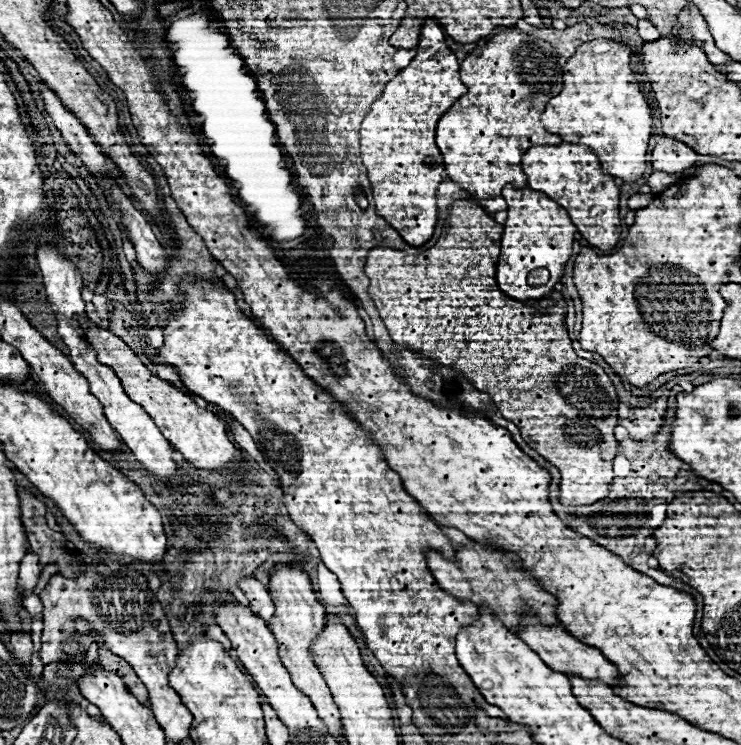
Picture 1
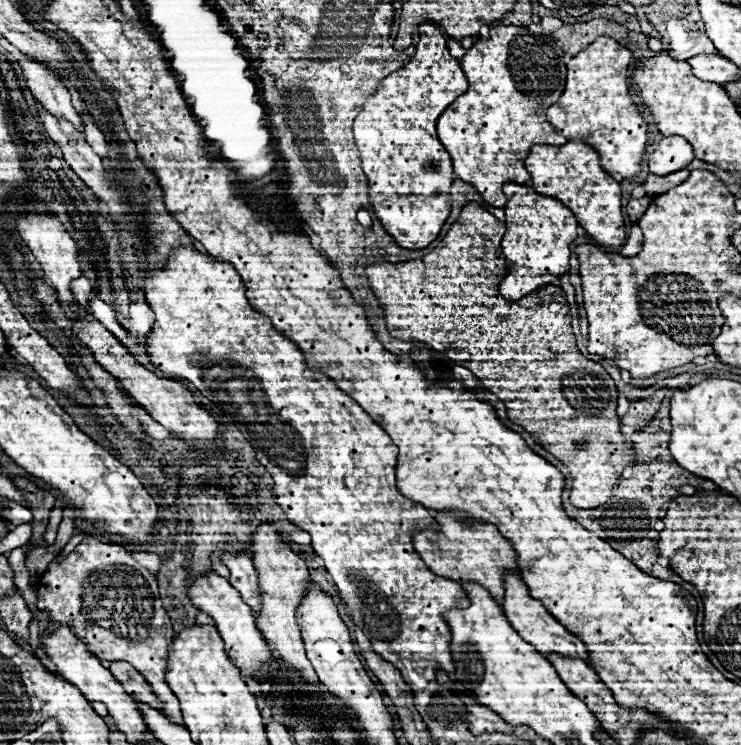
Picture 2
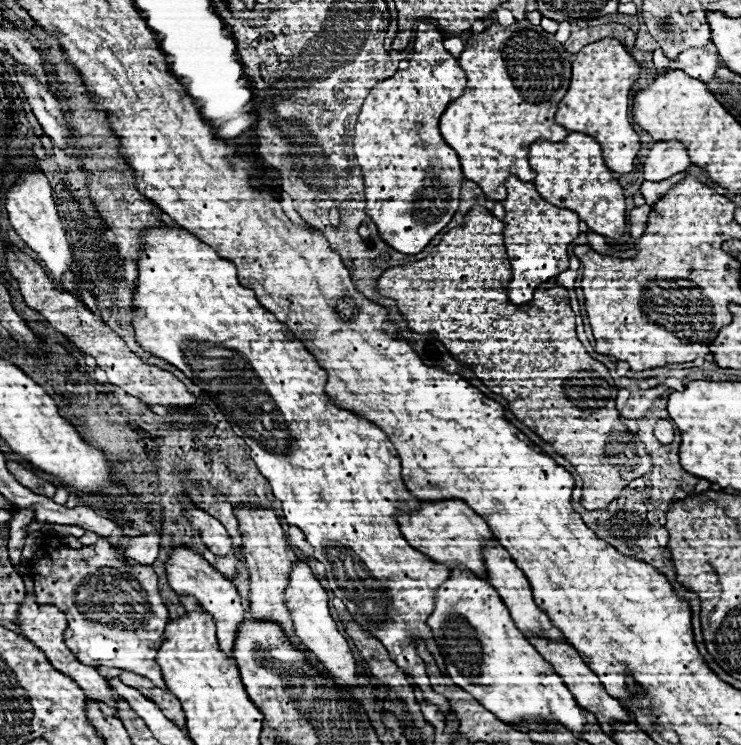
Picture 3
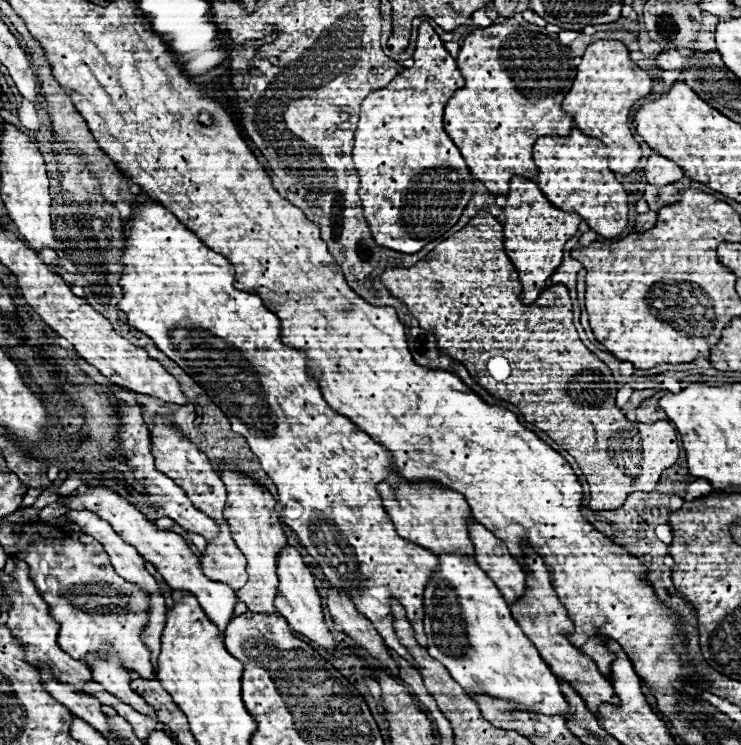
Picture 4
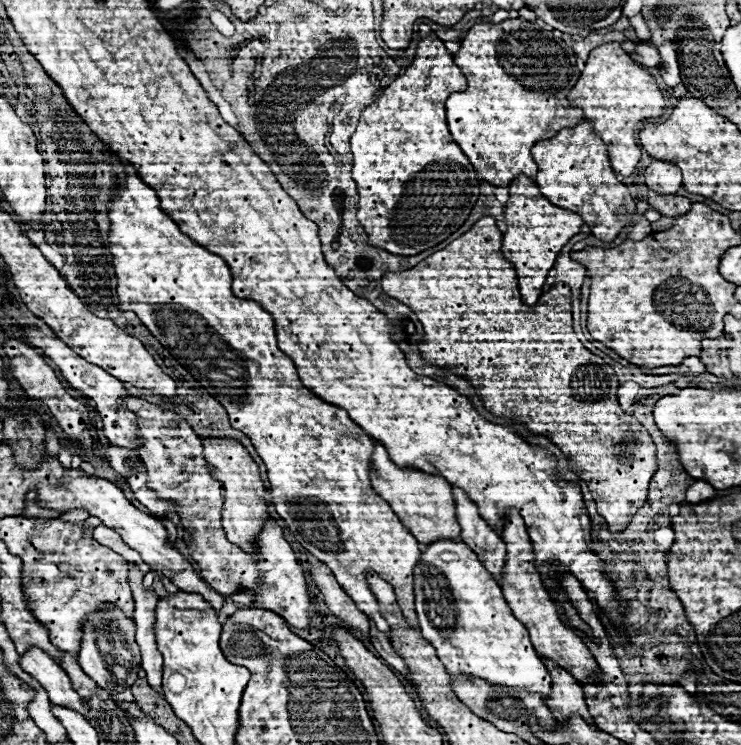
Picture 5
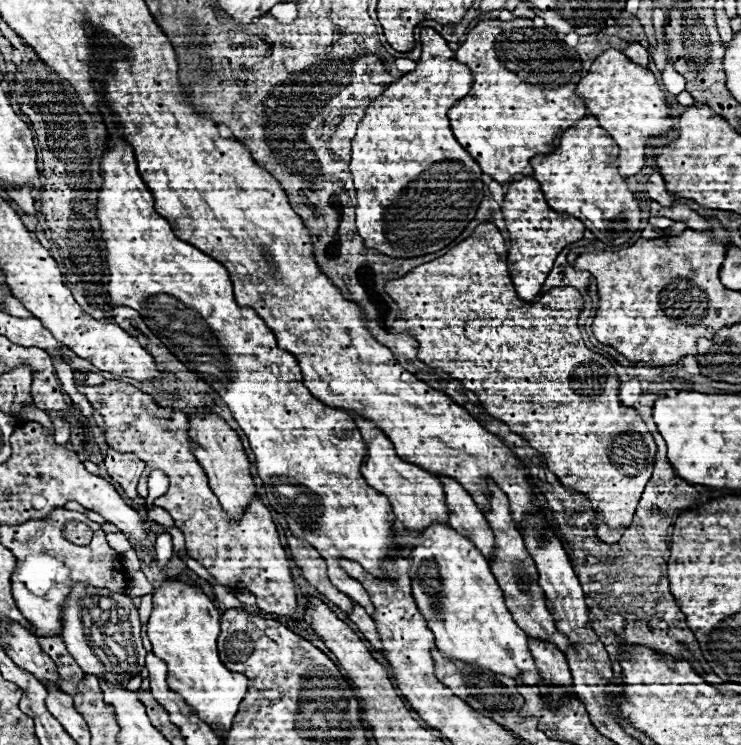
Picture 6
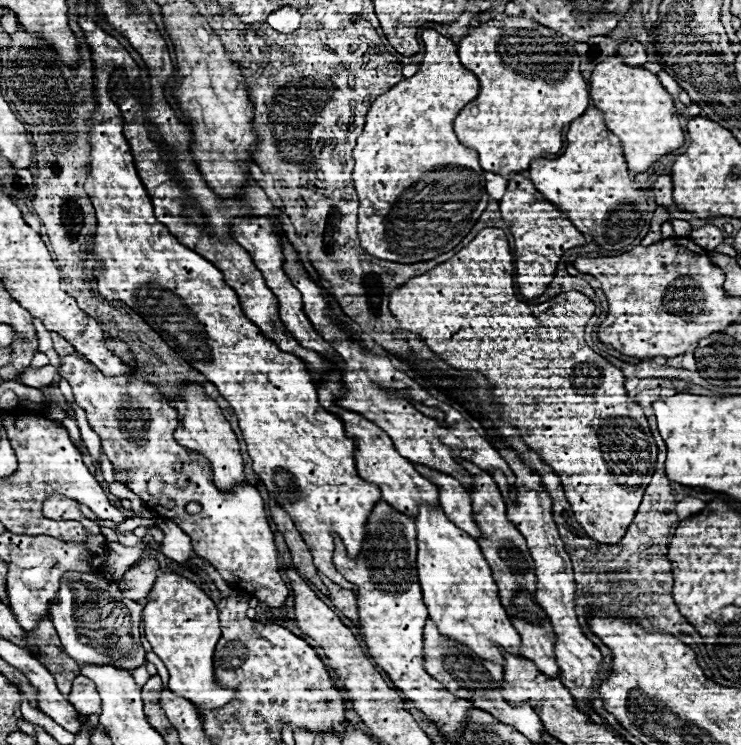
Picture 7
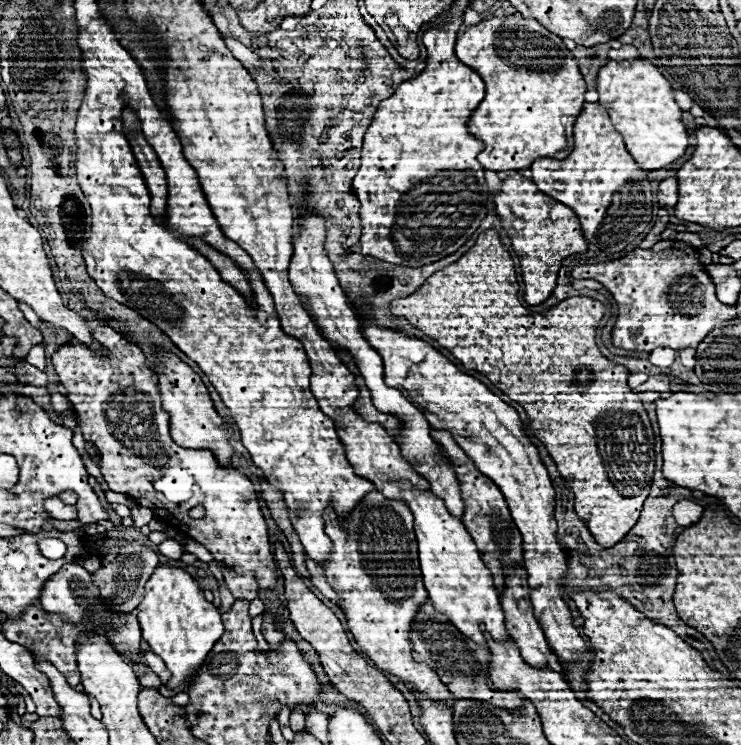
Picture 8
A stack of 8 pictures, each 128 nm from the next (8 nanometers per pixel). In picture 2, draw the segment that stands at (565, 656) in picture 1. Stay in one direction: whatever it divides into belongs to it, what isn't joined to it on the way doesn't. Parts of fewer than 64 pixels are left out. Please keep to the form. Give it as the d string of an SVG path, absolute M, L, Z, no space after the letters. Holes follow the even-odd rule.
M508 576L508 584L504 584L504 614L508 618L508 622L514 626L514 630L528 642L532 644L540 654L550 656L550 654L558 654L558 656L566 656L566 658L580 658L584 662L590 662L590 654L584 646L582 640L578 640L574 634L570 634L554 616L550 616L550 612L540 604L540 600L534 600L528 592L528 586L522 582L522 578L518 576Z

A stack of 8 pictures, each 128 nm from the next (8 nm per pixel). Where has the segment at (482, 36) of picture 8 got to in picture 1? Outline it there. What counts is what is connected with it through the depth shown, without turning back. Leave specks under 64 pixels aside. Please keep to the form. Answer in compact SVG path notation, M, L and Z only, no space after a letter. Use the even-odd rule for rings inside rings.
M518 32L492 36L460 64L460 76L468 86L468 94L438 120L436 144L444 156L450 180L470 192L474 200L480 200L478 204L486 212L506 210L502 198L506 184L526 186L520 158L528 148L562 142L560 136L552 136L540 124L540 114L548 100L562 90L564 64L566 60L556 56L548 42Z

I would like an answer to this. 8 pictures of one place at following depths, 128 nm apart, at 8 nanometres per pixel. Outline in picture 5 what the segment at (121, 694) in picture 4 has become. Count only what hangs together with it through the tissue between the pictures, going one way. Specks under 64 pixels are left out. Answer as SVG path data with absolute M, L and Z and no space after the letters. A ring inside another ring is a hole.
M106 604L106 612L98 610L84 622L84 640L78 652L78 664L100 688L104 688L112 696L128 690L138 678L136 672L140 670L140 650L134 640L134 632L136 632L134 620L122 616L122 612L114 604Z

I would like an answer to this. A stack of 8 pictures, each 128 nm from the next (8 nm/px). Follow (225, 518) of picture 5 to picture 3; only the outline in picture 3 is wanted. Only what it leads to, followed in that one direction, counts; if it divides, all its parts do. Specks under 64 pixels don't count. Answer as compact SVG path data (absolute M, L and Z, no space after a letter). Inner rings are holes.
M234 508L238 518L238 530L242 534L242 546L246 552L246 564L250 572L250 614L254 620L280 624L288 638L294 638L294 624L290 610L284 606L284 590L290 584L290 566L298 560L286 542L280 520L272 510L266 508Z

